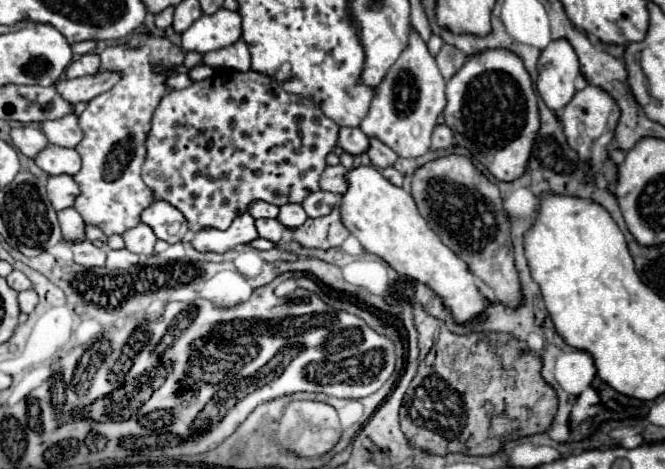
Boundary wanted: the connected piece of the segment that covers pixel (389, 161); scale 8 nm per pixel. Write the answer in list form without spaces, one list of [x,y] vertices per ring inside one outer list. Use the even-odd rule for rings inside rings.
[[[371,139],[371,147],[367,151],[367,155],[371,157],[371,163],[377,167],[377,169],[387,169],[387,167],[393,167],[395,161],[399,159],[395,155],[393,149],[389,149],[387,145],[383,145],[381,141],[377,139]]]

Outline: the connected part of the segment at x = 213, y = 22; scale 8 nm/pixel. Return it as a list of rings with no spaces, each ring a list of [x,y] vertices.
[[[219,9],[215,15],[201,15],[187,31],[181,33],[183,49],[195,53],[219,51],[241,39],[241,15]]]

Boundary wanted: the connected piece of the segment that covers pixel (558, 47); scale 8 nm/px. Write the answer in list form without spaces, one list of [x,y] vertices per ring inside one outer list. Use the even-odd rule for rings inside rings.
[[[565,39],[551,41],[549,47],[541,51],[537,71],[539,71],[537,91],[545,101],[545,105],[557,113],[575,95],[579,59],[573,47]]]

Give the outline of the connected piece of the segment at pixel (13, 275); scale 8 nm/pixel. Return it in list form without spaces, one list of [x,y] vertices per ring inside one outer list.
[[[11,271],[7,275],[7,283],[15,291],[27,291],[27,289],[31,289],[31,281],[21,271]]]

